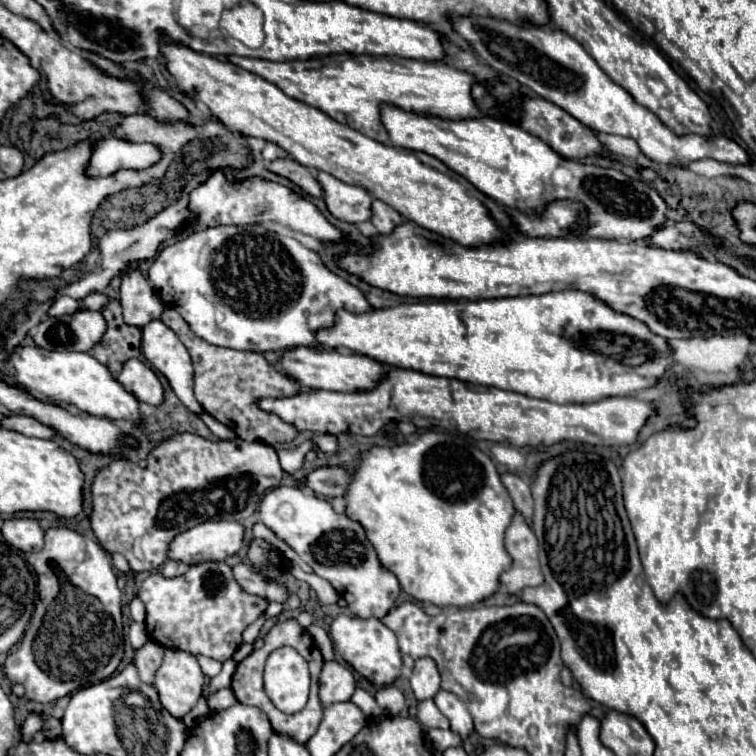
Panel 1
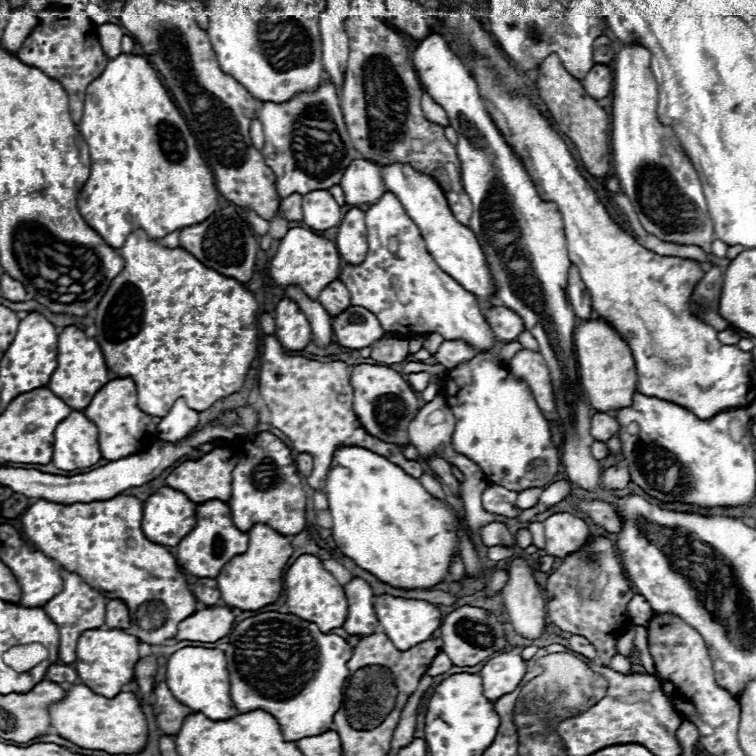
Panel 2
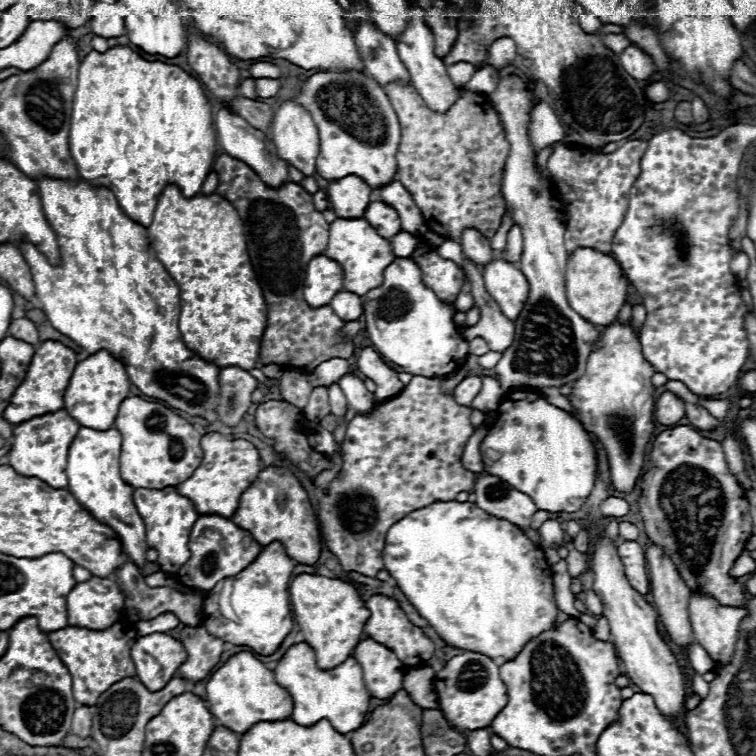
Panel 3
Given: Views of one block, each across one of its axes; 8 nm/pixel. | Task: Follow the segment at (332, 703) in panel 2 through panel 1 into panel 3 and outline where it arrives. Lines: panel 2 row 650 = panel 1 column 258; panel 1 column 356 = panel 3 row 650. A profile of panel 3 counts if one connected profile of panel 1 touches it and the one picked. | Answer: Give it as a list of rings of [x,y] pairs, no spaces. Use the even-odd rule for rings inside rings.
[[[302,642],[292,646],[282,656],[278,666],[274,668],[274,678],[282,688],[290,692],[294,700],[294,710],[290,718],[300,726],[314,726],[318,720],[326,718],[334,726],[334,730],[346,734],[360,728],[368,718],[370,692],[364,686],[362,668],[352,656],[332,670],[320,670],[316,666],[314,650],[306,642]]]

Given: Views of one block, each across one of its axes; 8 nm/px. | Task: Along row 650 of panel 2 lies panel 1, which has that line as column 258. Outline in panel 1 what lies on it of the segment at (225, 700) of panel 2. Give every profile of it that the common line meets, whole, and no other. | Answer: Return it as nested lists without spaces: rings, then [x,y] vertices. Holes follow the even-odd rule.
[[[218,168],[214,170],[206,182],[202,182],[198,188],[190,192],[188,200],[188,212],[196,216],[192,224],[188,224],[192,230],[212,228],[212,226],[228,226],[228,224],[252,224],[252,222],[274,222],[282,224],[294,232],[308,234],[320,242],[342,242],[348,240],[346,234],[342,234],[334,224],[326,220],[326,216],[312,204],[308,198],[296,194],[288,186],[252,176],[244,180],[236,180],[226,174],[226,170]]]

